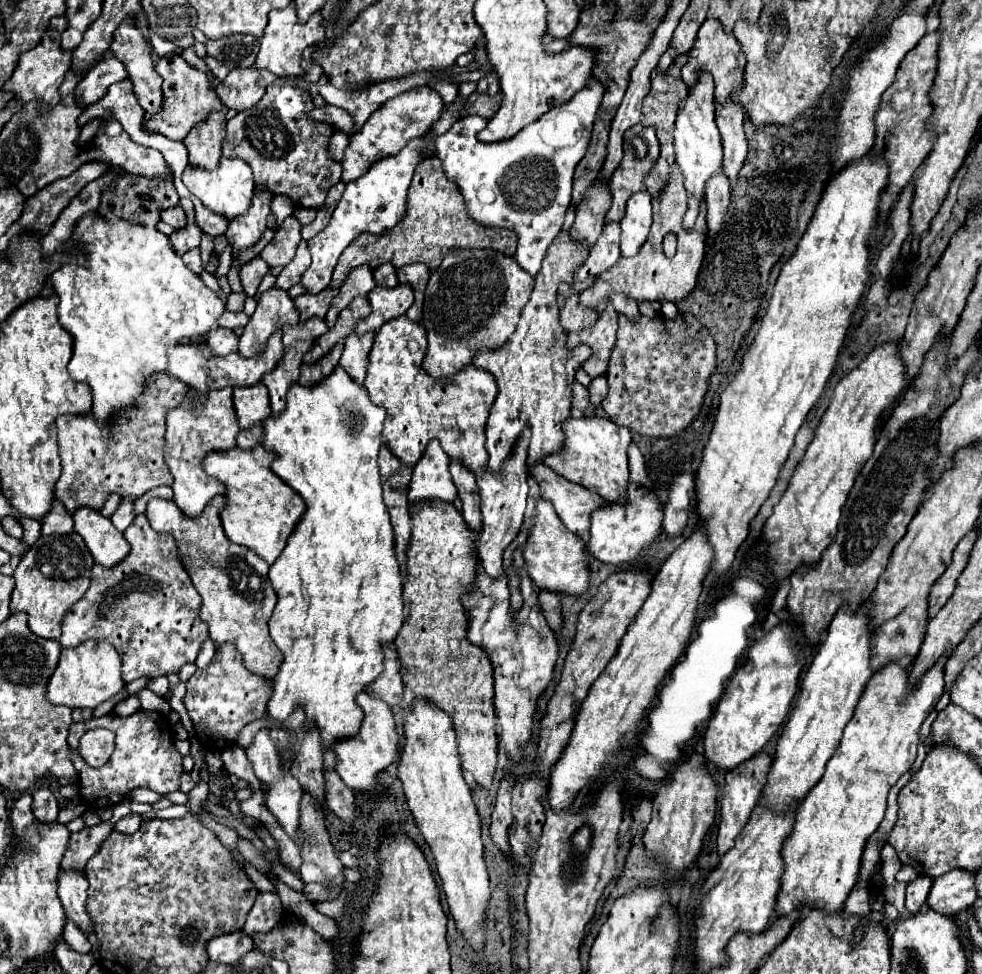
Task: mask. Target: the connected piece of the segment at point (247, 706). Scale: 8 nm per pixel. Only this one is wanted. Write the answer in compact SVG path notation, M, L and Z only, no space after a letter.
M223 644L217 648L213 662L205 670L197 670L187 682L185 708L195 726L195 734L203 748L223 752L233 746L239 730L253 720L265 716L265 706L273 694L273 682L267 678L251 674L243 666L243 658L239 650L231 644Z

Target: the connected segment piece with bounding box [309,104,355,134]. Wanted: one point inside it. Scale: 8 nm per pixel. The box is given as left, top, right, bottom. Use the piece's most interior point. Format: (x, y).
(341, 119)

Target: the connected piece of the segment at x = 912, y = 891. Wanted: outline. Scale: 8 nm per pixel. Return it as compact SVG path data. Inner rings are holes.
M919 876L917 880L909 882L907 896L905 896L905 908L909 914L915 914L921 910L921 906L927 902L931 886L933 886L933 882L927 876Z

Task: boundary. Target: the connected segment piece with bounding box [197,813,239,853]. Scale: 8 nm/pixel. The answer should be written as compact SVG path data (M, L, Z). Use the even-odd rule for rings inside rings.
M197 813L197 816L202 819L203 823L212 831L215 832L220 842L230 850L231 853L237 848L238 833L220 823L215 822L212 818L207 817L204 813Z

